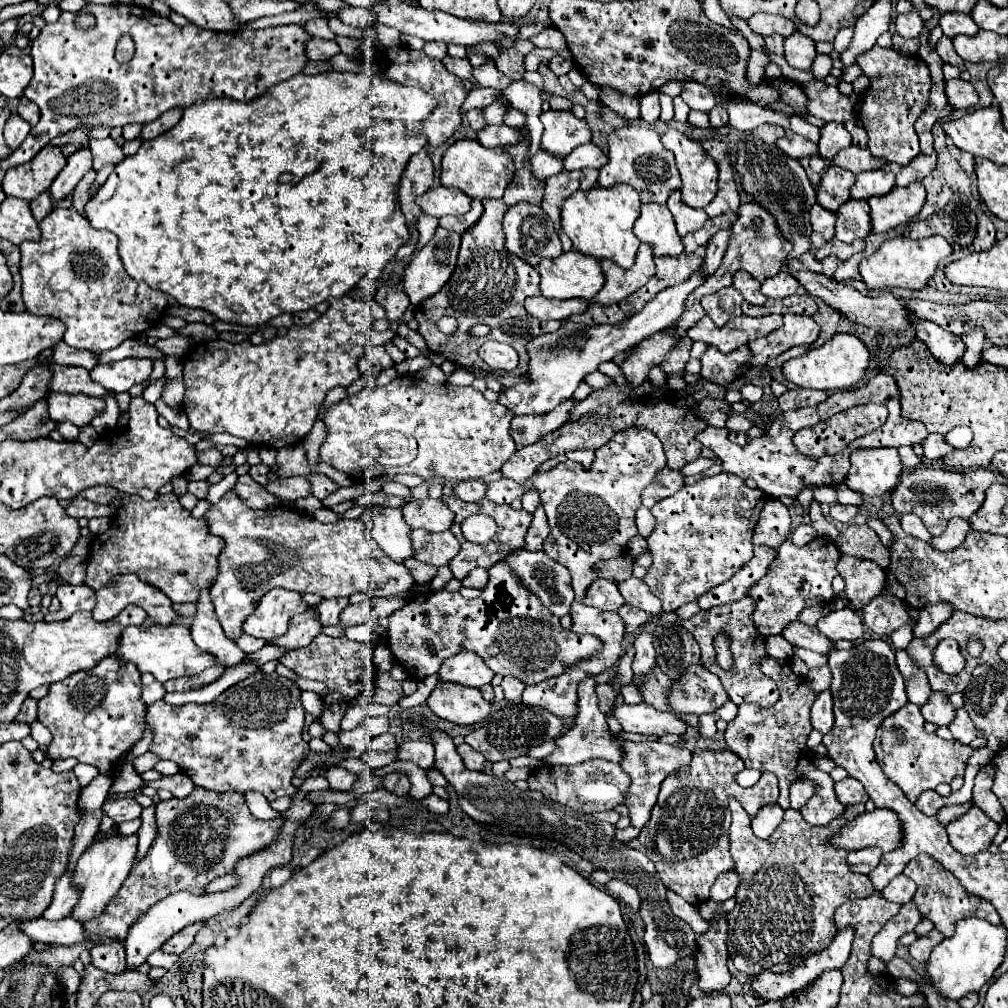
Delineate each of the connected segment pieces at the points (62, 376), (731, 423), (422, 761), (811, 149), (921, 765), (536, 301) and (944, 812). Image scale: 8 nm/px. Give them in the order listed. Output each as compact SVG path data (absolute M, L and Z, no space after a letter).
M50 363L52 379L48 383L48 391L52 393L84 393L92 397L104 397L106 389L90 379L90 373L84 367L64 367Z
M730 415L728 421L726 421L726 429L728 431L742 431L742 433L746 433L746 431L750 431L752 425L754 425L754 421L744 417L744 415Z
M416 739L416 741L406 741L396 749L396 759L398 761L412 761L420 769L428 771L434 767L434 747L428 741Z
M786 129L786 135L780 137L780 139L776 141L776 145L778 145L786 155L790 155L790 157L794 157L794 159L810 157L810 155L814 155L814 153L818 151L818 147L816 147L812 141L804 139L802 135L798 135L798 133L790 131L790 129Z
M910 701L882 721L876 733L874 751L882 771L900 789L904 789L904 795L912 803L920 797L922 791L934 789L940 783L950 783L954 777L964 775L966 761L972 755L972 749L968 745L956 741L944 741L938 735L928 735L924 731L924 717L920 713L920 707L916 707Z
M538 295L538 297L528 297L524 301L524 307L532 317L536 317L540 321L548 321L548 319L564 321L574 313L584 313L588 307L588 301L586 299L560 301L560 299L546 299L546 297Z
M970 801L968 805L952 805L952 807L942 807L942 809L936 813L936 819L938 819L942 825L948 825L952 819L960 817L960 813L964 813L970 805L972 805L972 801Z

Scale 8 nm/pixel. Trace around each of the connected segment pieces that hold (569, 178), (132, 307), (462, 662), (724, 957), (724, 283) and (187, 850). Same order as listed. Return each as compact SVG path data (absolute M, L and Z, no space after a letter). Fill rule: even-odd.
M578 169L578 171L566 171L552 175L546 181L546 193L542 199L542 209L548 213L548 217L554 221L556 231L560 229L560 207L564 199L574 195L576 191L588 191L596 185L598 171L596 169Z
M58 207L50 215L40 221L42 237L40 241L24 241L20 245L22 261L22 297L24 305L30 313L50 315L60 319L66 325L64 343L74 349L86 349L94 355L110 351L118 347L122 341L130 337L142 335L146 329L158 323L168 305L168 297L162 291L150 289L142 281L132 281L132 277L124 271L118 257L118 239L110 231L98 231L90 225L86 217L82 217L74 207Z
M462 651L452 659L446 659L438 671L440 683L456 683L464 687L482 687L490 683L494 673L484 665L478 655Z
M718 915L710 919L708 931L696 939L696 967L698 967L698 987L704 993L724 991L730 983L728 971L728 919Z
M750 201L750 203L740 205L740 209L738 209L738 219L736 219L736 223L732 225L732 231L734 231L734 235L732 235L732 239L730 239L730 245L728 245L728 251L726 251L726 255L724 255L722 265L716 269L714 275L710 275L708 283L700 285L700 287L688 297L686 309L692 309L692 311L690 311L690 313L684 313L684 315L676 321L678 325L674 325L674 327L678 327L678 335L684 335L686 329L694 327L696 321L700 321L702 315L694 315L694 313L704 313L704 311L694 311L694 307L692 307L694 301L700 301L704 295L714 293L714 291L718 291L718 289L722 289L722 287L730 287L730 283L732 283L732 273L738 271L738 269L748 271L748 273L750 273L754 279L758 279L760 283L762 283L764 279L768 279L768 277L774 277L774 275L782 269L782 261L786 259L786 255L788 255L790 249L792 249L792 245L790 245L786 239L780 239L780 231L776 231L776 223L774 223L772 215L768 215L768 213L764 211L764 207L760 207L756 201ZM754 219L760 219L760 225L756 225Z
M196 787L192 795L186 799L170 799L160 801L156 807L156 823L158 833L148 849L146 857L138 861L128 879L124 881L118 895L108 903L106 915L94 919L86 927L94 927L94 923L110 923L110 929L88 929L90 937L100 939L126 939L128 929L160 899L168 897L176 891L188 891L194 895L204 895L206 885L216 877L226 873L234 873L236 863L256 851L268 849L278 841L280 829L284 825L284 815L276 819L262 821L256 819L242 793L216 793L204 787ZM168 837L168 851L164 851L162 843Z

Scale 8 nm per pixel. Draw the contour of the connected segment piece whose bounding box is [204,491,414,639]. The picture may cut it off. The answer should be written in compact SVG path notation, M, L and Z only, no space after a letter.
M228 491L222 499L204 515L208 519L208 527L214 535L226 541L224 551L220 553L220 573L210 587L210 599L216 609L216 615L230 639L242 635L244 619L254 611L258 599L274 587L284 587L292 591L308 591L316 593L322 599L330 597L350 597L352 593L364 591L374 597L392 597L408 591L414 585L412 575L400 563L394 563L372 543L364 523L360 519L340 519L338 523L320 523L314 517L306 517L306 513L292 507L270 507L270 509L250 509L236 495L236 491Z

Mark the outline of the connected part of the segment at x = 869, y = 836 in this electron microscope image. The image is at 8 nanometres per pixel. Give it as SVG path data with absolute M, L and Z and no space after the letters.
M890 809L864 811L856 819L848 821L840 833L832 835L830 843L834 847L856 851L864 847L878 847L882 851L894 851L900 847L900 823L896 813Z

